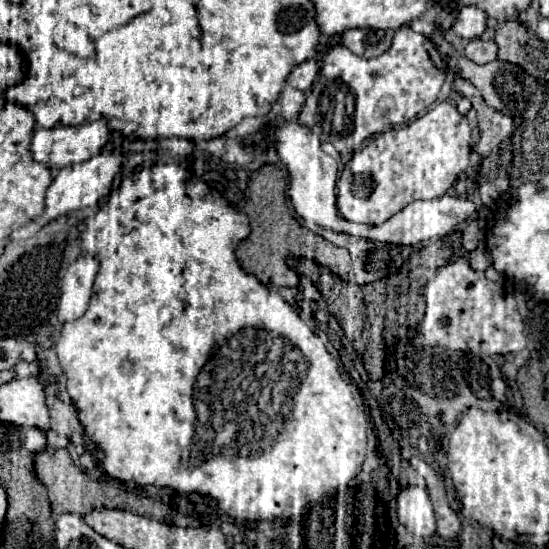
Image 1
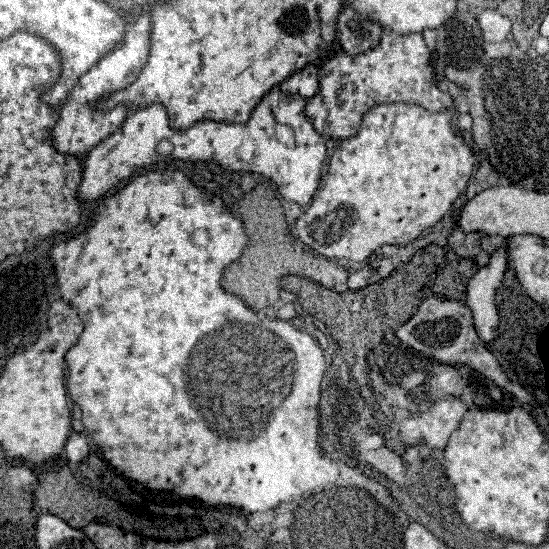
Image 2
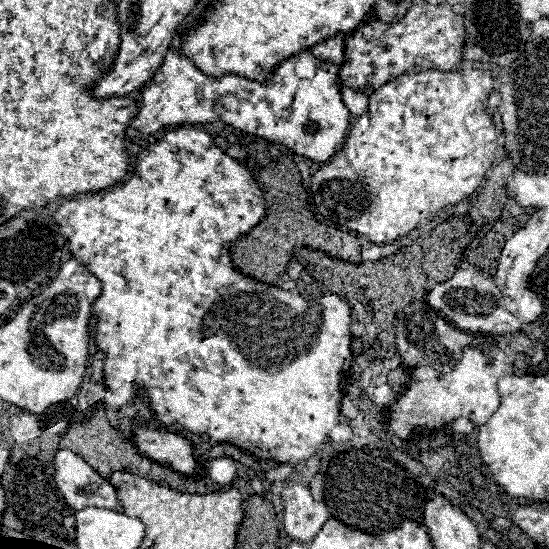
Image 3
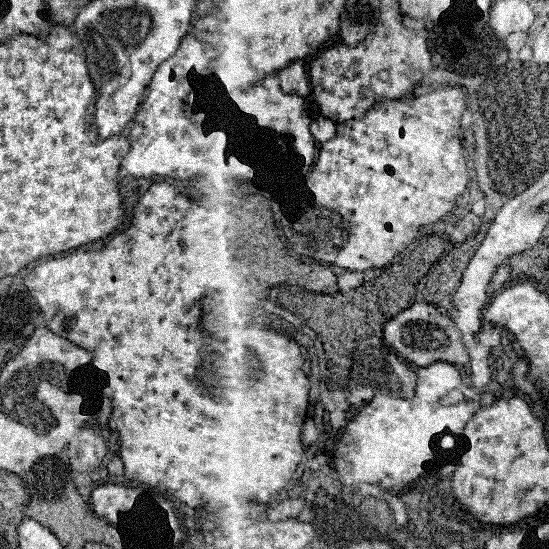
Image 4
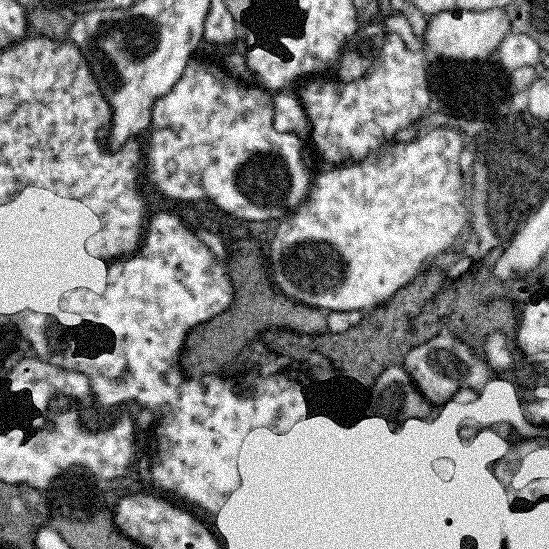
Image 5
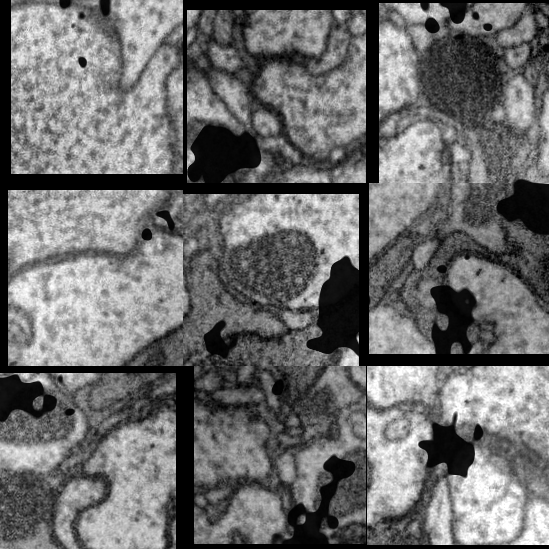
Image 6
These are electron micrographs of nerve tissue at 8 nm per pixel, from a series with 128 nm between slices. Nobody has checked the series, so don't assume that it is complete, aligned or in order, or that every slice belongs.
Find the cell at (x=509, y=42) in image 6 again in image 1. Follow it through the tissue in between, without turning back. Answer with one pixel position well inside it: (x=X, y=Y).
(x=471, y=24)

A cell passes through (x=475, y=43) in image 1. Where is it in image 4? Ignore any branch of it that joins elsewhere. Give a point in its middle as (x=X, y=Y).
(x=516, y=42)

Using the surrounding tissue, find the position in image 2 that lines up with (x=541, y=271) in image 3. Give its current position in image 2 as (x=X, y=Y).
(x=499, y=304)

